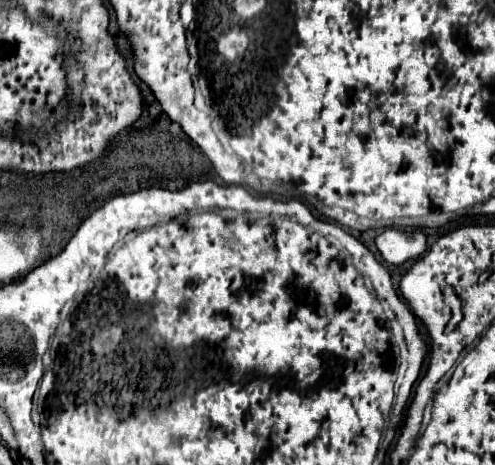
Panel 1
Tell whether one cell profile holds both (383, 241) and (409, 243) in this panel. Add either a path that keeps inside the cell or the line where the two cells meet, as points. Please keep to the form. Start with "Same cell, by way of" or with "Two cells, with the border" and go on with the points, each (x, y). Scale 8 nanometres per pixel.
Same cell, by way of (396, 245)

